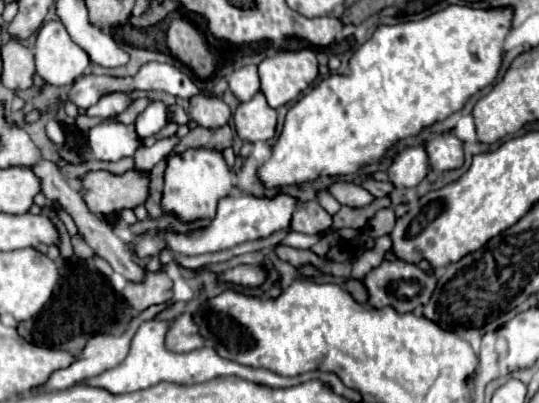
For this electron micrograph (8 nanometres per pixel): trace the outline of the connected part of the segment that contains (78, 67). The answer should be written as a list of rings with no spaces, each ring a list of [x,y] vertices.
[[[46,21],[34,45],[36,73],[50,85],[68,85],[90,65],[88,53],[78,47],[60,21]]]

